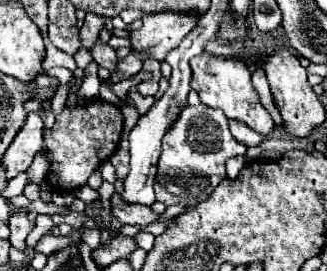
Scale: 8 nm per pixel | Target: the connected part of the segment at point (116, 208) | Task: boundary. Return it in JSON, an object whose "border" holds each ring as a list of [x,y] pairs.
{"border":[[[117,192],[111,196],[111,212],[121,224],[147,226],[147,224],[153,224],[159,220],[159,214],[153,212],[149,206],[125,204],[125,202],[121,202],[121,196]]]}

